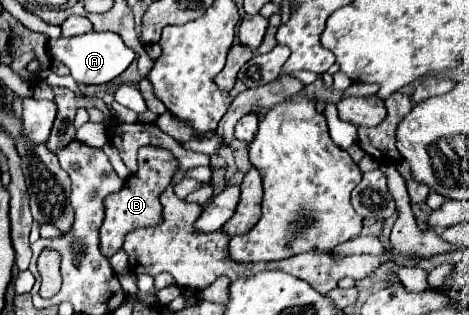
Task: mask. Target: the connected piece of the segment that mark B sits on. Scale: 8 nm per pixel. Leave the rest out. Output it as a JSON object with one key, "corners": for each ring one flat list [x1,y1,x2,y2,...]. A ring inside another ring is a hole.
{"corners":[[143,146,138,151,138,174,130,176,124,184,124,188,116,194,110,194,104,202,106,206,106,218,100,228,100,250,108,258,122,248,124,236,142,226,156,226,160,222,162,214,162,204,158,200,160,192,170,184,172,174,174,174,174,156,164,150,164,148,154,148,154,146]]}

